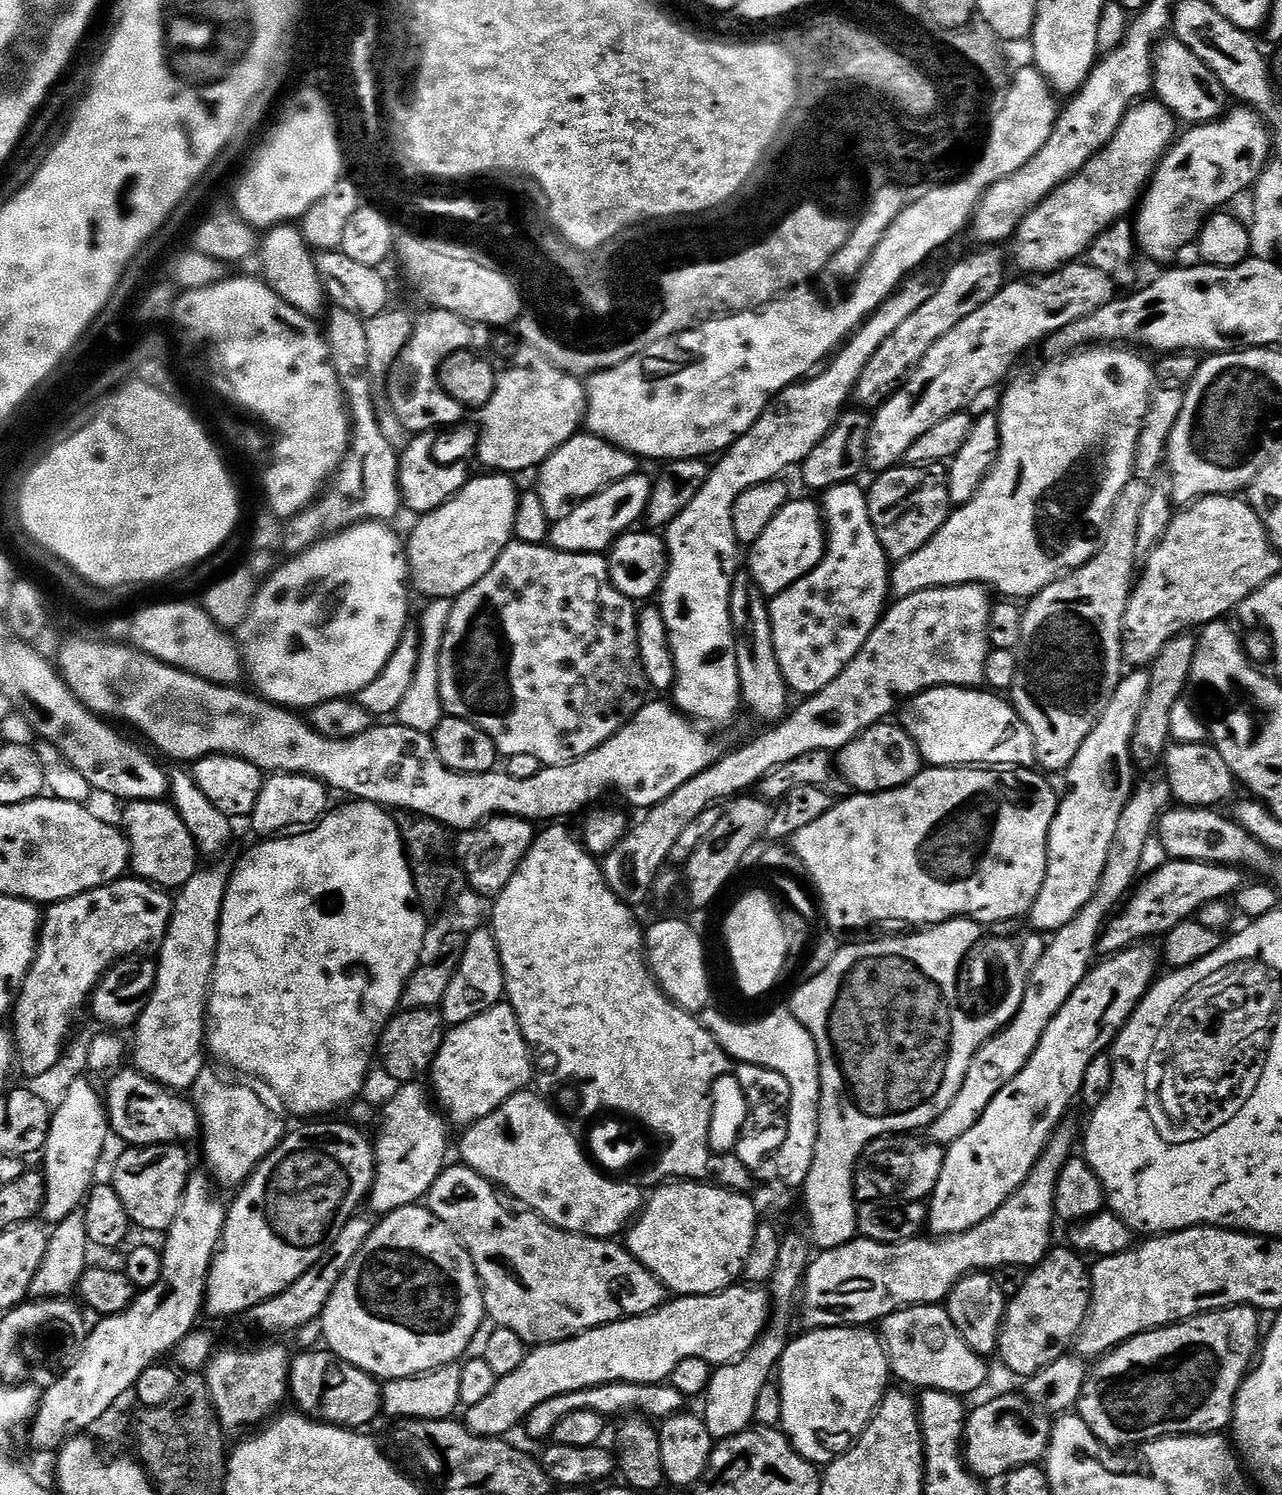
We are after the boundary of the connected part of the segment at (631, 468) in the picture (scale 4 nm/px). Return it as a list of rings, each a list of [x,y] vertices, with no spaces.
[[[577,434],[558,446],[558,450],[554,450],[554,454],[550,454],[550,458],[540,465],[535,473],[534,490],[538,498],[542,498],[542,510],[546,510],[546,518],[555,522],[561,520],[577,502],[589,500],[622,478],[637,475],[636,464],[637,457],[631,456],[626,450],[591,434]]]

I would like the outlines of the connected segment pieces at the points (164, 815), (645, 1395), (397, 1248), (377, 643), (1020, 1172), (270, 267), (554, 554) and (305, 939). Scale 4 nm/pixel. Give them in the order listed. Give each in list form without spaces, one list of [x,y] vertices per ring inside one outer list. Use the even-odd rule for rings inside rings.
[[[137,800],[125,808],[128,809],[124,812],[122,831],[128,841],[131,871],[139,879],[165,890],[178,890],[183,884],[190,882],[190,878],[198,870],[198,853],[171,803]]]
[[[610,1383],[602,1387],[587,1388],[584,1391],[571,1392],[566,1395],[556,1395],[540,1403],[525,1417],[524,1431],[534,1440],[549,1439],[558,1422],[567,1414],[577,1410],[590,1410],[606,1418],[639,1412],[652,1420],[665,1420],[675,1416],[686,1404],[686,1398],[680,1392],[674,1390],[670,1384],[628,1384]]]
[[[411,1204],[402,1210],[387,1213],[381,1220],[384,1221],[373,1227],[370,1238],[364,1241],[362,1250],[358,1250],[354,1262],[350,1262],[346,1274],[342,1274],[338,1286],[334,1286],[334,1294],[330,1294],[330,1302],[324,1308],[322,1325],[324,1324],[324,1340],[328,1343],[325,1344],[327,1351],[335,1354],[339,1360],[345,1360],[362,1370],[366,1370],[377,1380],[383,1382],[406,1378],[407,1376],[420,1376],[424,1372],[433,1372],[436,1368],[457,1363],[465,1355],[463,1352],[471,1346],[472,1339],[475,1338],[476,1331],[480,1328],[480,1323],[485,1323],[486,1313],[480,1275],[476,1273],[476,1267],[470,1254],[464,1249],[458,1237],[427,1206]]]
[[[379,520],[352,524],[325,536],[305,552],[295,553],[259,585],[248,617],[234,632],[247,679],[252,679],[251,687],[268,703],[289,710],[311,710],[324,700],[355,697],[382,674],[404,637],[409,627],[408,592],[405,545],[392,526]],[[308,592],[320,592],[313,612],[308,612]]]
[[[1133,946],[1125,948],[1124,951],[1116,953],[1100,961],[1089,971],[1088,977],[1078,986],[1078,990],[1074,990],[1074,994],[1070,994],[1070,998],[1066,998],[1066,1006],[1062,1006],[1062,1010],[1058,1010],[1058,1014],[1054,1014],[1054,1018],[1050,1022],[1050,1026],[1046,1026],[1046,1030],[1042,1034],[1042,1038],[1038,1042],[1038,1046],[1034,1050],[1034,1054],[1030,1058],[1030,1062],[1026,1062],[1026,1066],[1022,1066],[1022,1070],[1010,1082],[1006,1082],[1006,1086],[1002,1086],[1002,1090],[998,1090],[998,1094],[994,1094],[994,1102],[990,1102],[990,1106],[986,1106],[986,1110],[982,1114],[982,1118],[978,1118],[978,1122],[974,1122],[974,1126],[970,1126],[970,1130],[966,1130],[966,1134],[962,1134],[962,1138],[958,1138],[958,1142],[947,1145],[944,1154],[944,1165],[942,1166],[942,1174],[938,1178],[938,1186],[933,1190],[930,1199],[927,1201],[928,1206],[928,1223],[927,1231],[933,1237],[943,1238],[945,1236],[957,1236],[966,1230],[970,1230],[974,1226],[978,1226],[986,1218],[990,1218],[1005,1202],[1012,1197],[1026,1182],[1026,1178],[1030,1174],[1030,1170],[1034,1170],[1034,1166],[1038,1162],[1038,1158],[1043,1154],[1048,1141],[1052,1139],[1054,1133],[1061,1127],[1064,1115],[1068,1112],[1068,1107],[1075,1101],[1082,1090],[1082,1078],[1086,1078],[1086,1066],[1090,1066],[1090,1062],[1094,1062],[1094,1058],[1105,1055],[1111,1049],[1112,1043],[1116,1041],[1116,1035],[1124,1029],[1125,1024],[1134,1014],[1134,1010],[1141,1002],[1144,996],[1152,987],[1157,979],[1156,960],[1158,964],[1158,952],[1152,948],[1144,948],[1148,946]]]
[[[291,223],[278,224],[263,233],[258,244],[258,260],[260,256],[260,268],[264,283],[269,284],[294,310],[298,310],[303,316],[316,318],[326,304],[324,284],[320,281],[320,275],[316,269],[316,256],[313,249],[304,241],[303,231]]]
[[[507,544],[502,554],[490,566],[490,570],[470,590],[457,596],[452,601],[450,622],[446,626],[446,634],[442,638],[442,654],[438,666],[438,686],[440,701],[444,704],[447,715],[462,718],[474,726],[478,726],[491,738],[501,757],[507,758],[516,754],[530,754],[538,758],[542,766],[566,766],[580,760],[586,754],[598,750],[598,746],[606,743],[627,720],[638,714],[649,699],[648,679],[642,666],[642,658],[638,650],[638,630],[636,629],[637,605],[626,594],[619,592],[610,582],[608,561],[599,552],[563,552],[557,548],[543,544]]]
[[[365,800],[344,803],[348,804],[341,808],[333,807],[307,830],[261,839],[256,842],[260,844],[254,845],[241,858],[240,865],[231,869],[226,898],[222,902],[216,965],[212,971],[212,986],[208,993],[207,1051],[213,1052],[221,1060],[221,1065],[229,1064],[248,1076],[261,1076],[280,1095],[281,1102],[294,1115],[312,1116],[308,1118],[327,1117],[324,1116],[327,1112],[340,1107],[343,1109],[359,1097],[356,1095],[363,1090],[364,1079],[368,1076],[368,1059],[371,1056],[373,1059],[384,1027],[392,1021],[394,1013],[400,1008],[406,982],[422,963],[425,955],[424,935],[428,932],[424,925],[426,916],[416,895],[410,856],[404,851],[395,819],[379,804],[371,804]]]

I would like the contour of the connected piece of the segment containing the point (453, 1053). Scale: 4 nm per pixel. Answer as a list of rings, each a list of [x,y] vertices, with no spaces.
[[[501,1002],[490,1011],[447,1029],[432,1063],[430,1088],[435,1103],[453,1125],[471,1126],[504,1105],[514,1093],[525,1091],[532,1072],[534,1076],[534,1056],[524,1041],[516,1011],[511,1004]]]

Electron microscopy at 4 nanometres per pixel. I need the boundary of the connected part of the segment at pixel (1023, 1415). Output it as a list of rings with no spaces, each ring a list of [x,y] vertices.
[[[1023,1395],[996,1396],[989,1404],[980,1404],[976,1409],[969,1411],[964,1425],[964,1439],[962,1450],[967,1465],[975,1475],[1003,1477],[1016,1468],[1025,1468],[1028,1464],[1039,1465],[1047,1457],[1048,1443],[1052,1440],[1053,1421],[1045,1413],[1039,1412],[1028,1403]]]

